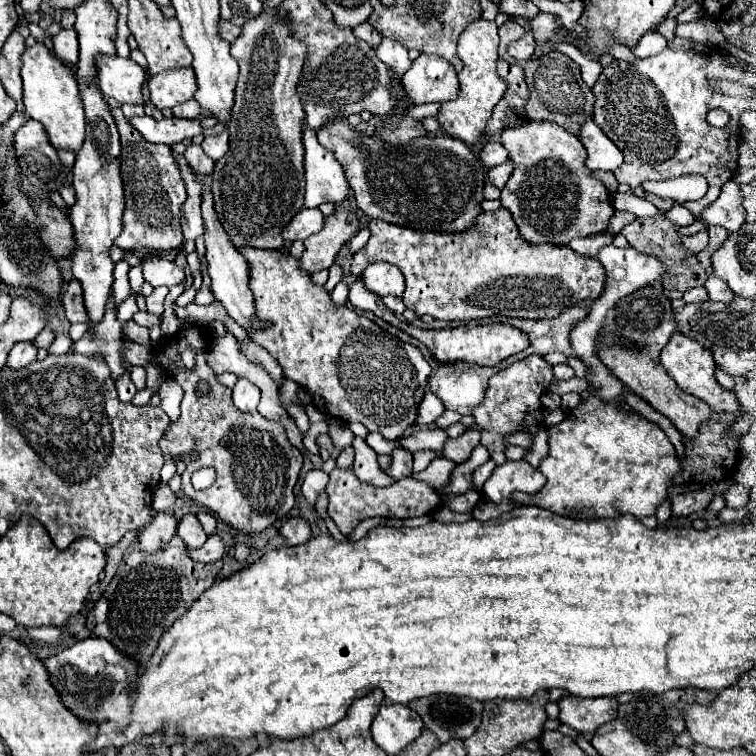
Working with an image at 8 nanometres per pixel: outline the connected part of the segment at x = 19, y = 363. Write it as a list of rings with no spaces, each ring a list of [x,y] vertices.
[[[23,341],[21,345],[15,345],[11,349],[9,359],[7,359],[7,367],[21,369],[21,367],[31,365],[35,359],[37,359],[37,347],[33,343],[29,343],[29,341]]]

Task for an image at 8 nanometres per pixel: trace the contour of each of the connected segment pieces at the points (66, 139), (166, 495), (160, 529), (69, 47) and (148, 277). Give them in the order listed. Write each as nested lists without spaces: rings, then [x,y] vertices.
[[[35,43],[23,53],[23,103],[25,113],[31,119],[37,119],[49,137],[49,143],[55,149],[65,149],[77,153],[85,141],[85,111],[83,101],[79,97],[79,85],[65,65],[55,59],[49,49],[41,43]]]
[[[161,485],[161,487],[155,491],[151,509],[153,509],[153,511],[167,511],[167,509],[171,507],[173,499],[175,499],[175,495],[171,493],[171,489],[169,489],[167,485]]]
[[[157,513],[147,527],[137,533],[137,545],[143,553],[155,553],[163,549],[177,531],[177,519],[169,513]]]
[[[73,27],[61,29],[53,37],[53,53],[61,57],[61,61],[77,65],[79,61],[79,41],[77,41],[77,31]]]
[[[145,257],[145,263],[141,265],[143,265],[145,281],[151,283],[153,287],[159,287],[159,285],[171,287],[185,279],[185,273],[173,261],[165,261],[159,257]]]

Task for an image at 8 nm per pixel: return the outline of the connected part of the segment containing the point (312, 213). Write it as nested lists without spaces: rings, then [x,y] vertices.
[[[301,209],[289,225],[283,229],[283,239],[285,241],[297,241],[297,239],[307,239],[313,233],[319,233],[323,229],[325,217],[319,209]]]

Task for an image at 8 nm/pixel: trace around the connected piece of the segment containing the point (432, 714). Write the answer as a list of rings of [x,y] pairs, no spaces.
[[[433,695],[411,701],[409,707],[423,719],[441,743],[449,739],[467,739],[481,723],[483,703],[469,697]]]

